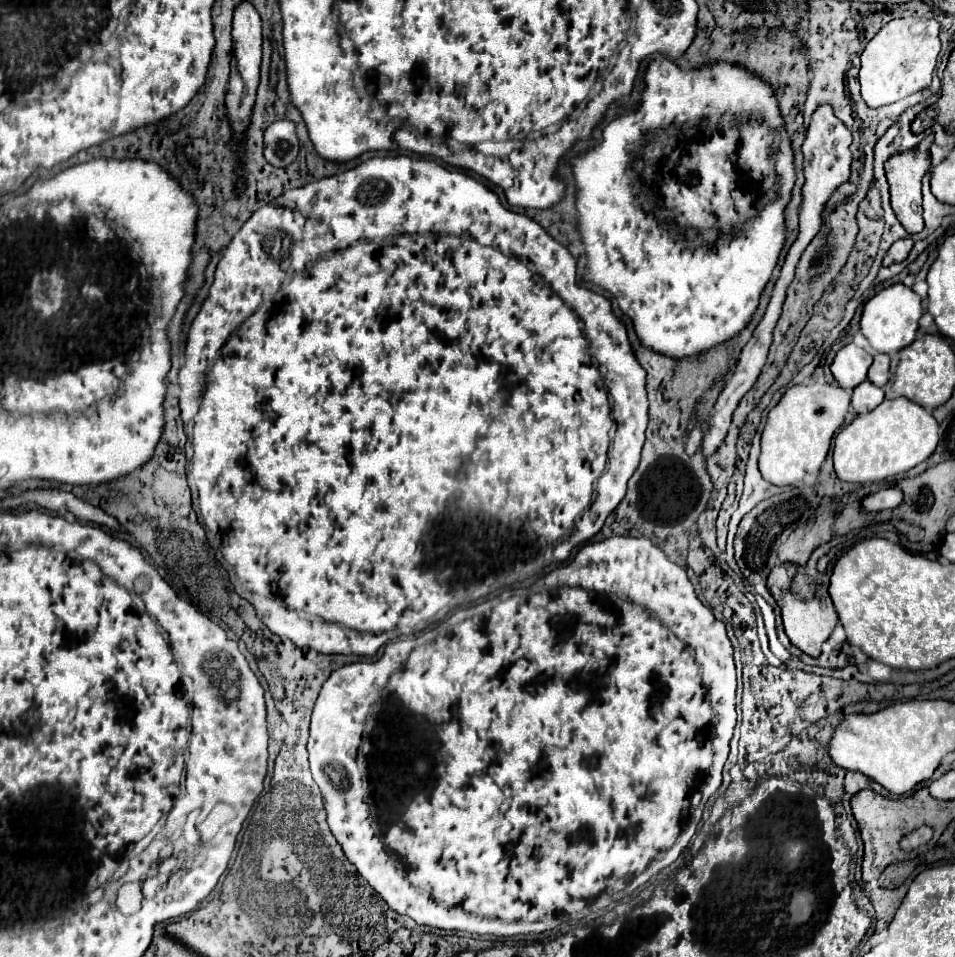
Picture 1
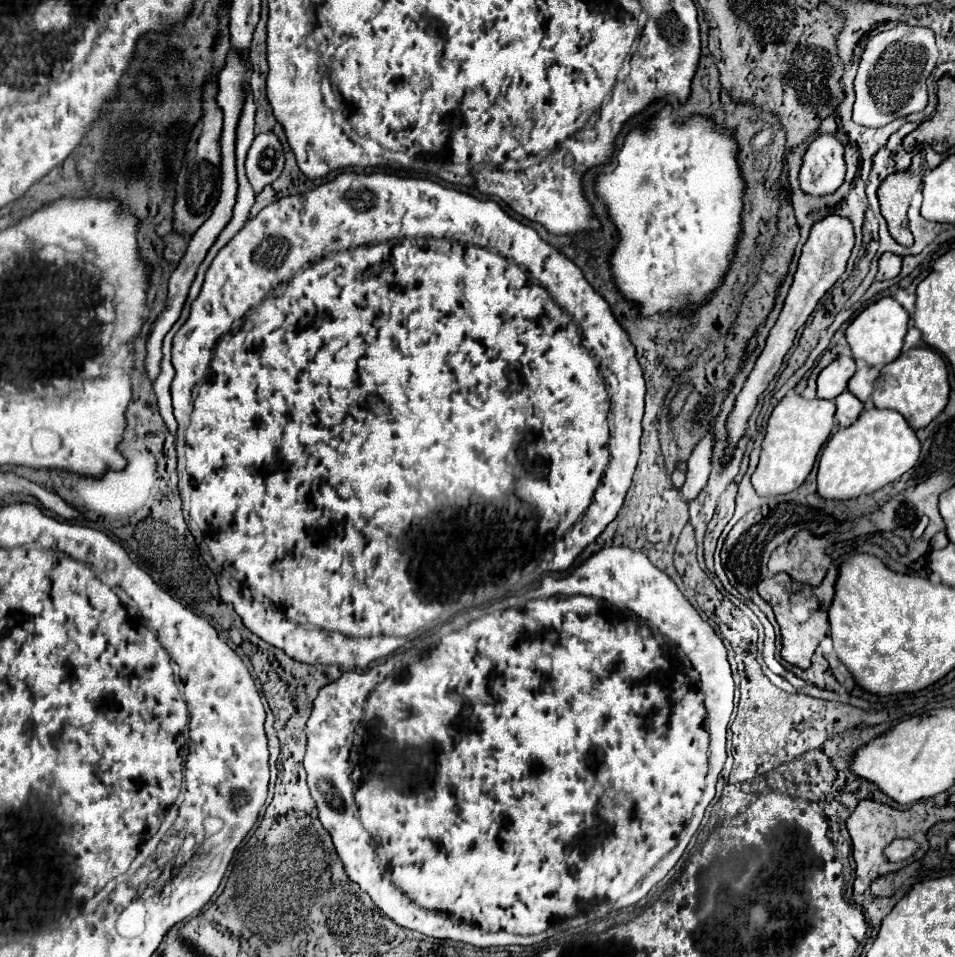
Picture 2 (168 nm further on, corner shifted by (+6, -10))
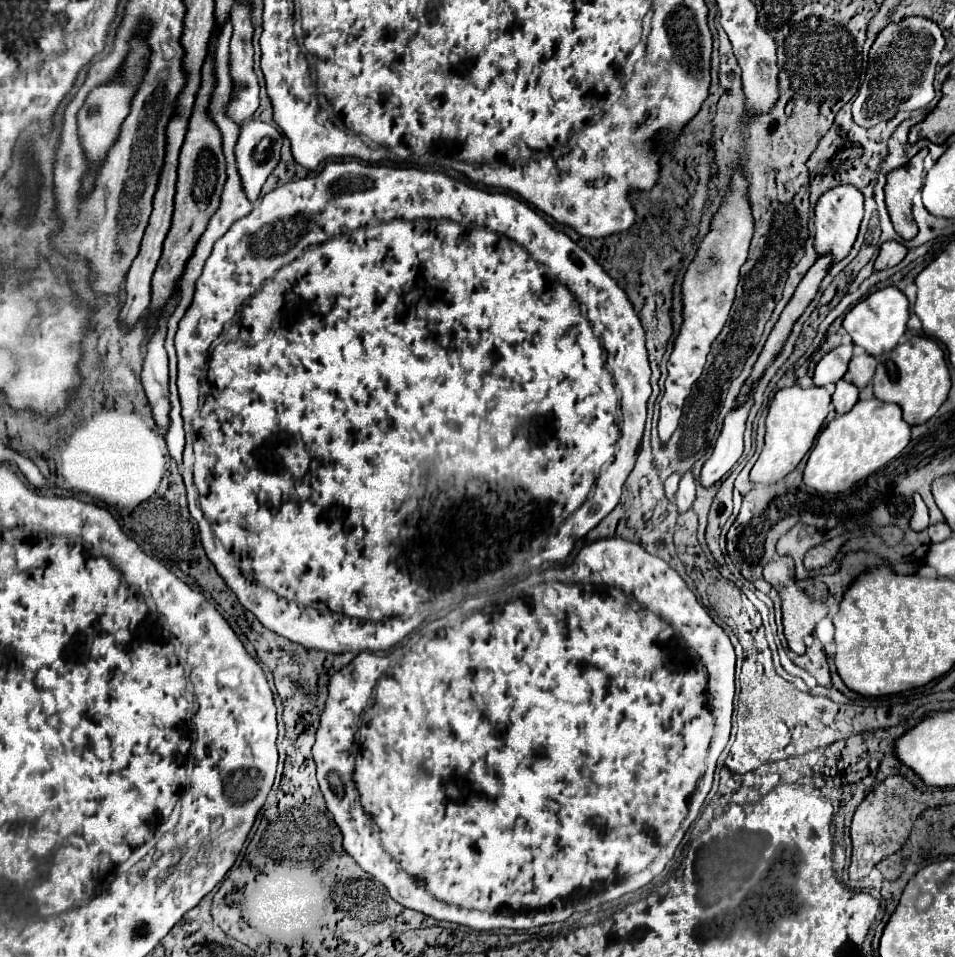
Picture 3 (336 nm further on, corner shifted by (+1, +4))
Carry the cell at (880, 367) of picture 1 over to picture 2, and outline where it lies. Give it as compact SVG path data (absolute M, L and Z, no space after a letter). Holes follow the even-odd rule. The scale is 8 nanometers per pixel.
M858 364L856 374L848 382L848 392L852 392L860 402L866 402L874 390L874 380L878 378L878 368L868 364Z

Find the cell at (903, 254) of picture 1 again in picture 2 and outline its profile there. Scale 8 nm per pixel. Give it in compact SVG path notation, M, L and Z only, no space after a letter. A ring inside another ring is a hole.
M882 254L880 256L880 262L878 262L878 274L876 274L876 280L890 280L890 278L896 278L900 274L900 266L902 266L902 258L896 256L896 254Z

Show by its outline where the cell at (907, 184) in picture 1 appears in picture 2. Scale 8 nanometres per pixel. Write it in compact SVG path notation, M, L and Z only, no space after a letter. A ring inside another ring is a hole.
M906 170L906 172L890 174L878 188L882 216L888 222L888 230L892 238L902 246L910 246L914 242L912 232L908 228L906 212L910 208L912 194L920 188L920 184L922 184L920 176L914 176L910 170Z

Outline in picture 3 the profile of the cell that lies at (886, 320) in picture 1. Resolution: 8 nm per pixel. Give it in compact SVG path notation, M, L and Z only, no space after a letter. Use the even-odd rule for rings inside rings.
M887 286L883 290L869 294L869 298L861 300L845 316L843 326L849 332L849 336L853 338L853 344L861 346L871 356L881 356L881 354L891 352L899 344L901 336L905 334L907 320L909 320L909 300L907 300L907 296L901 290Z

